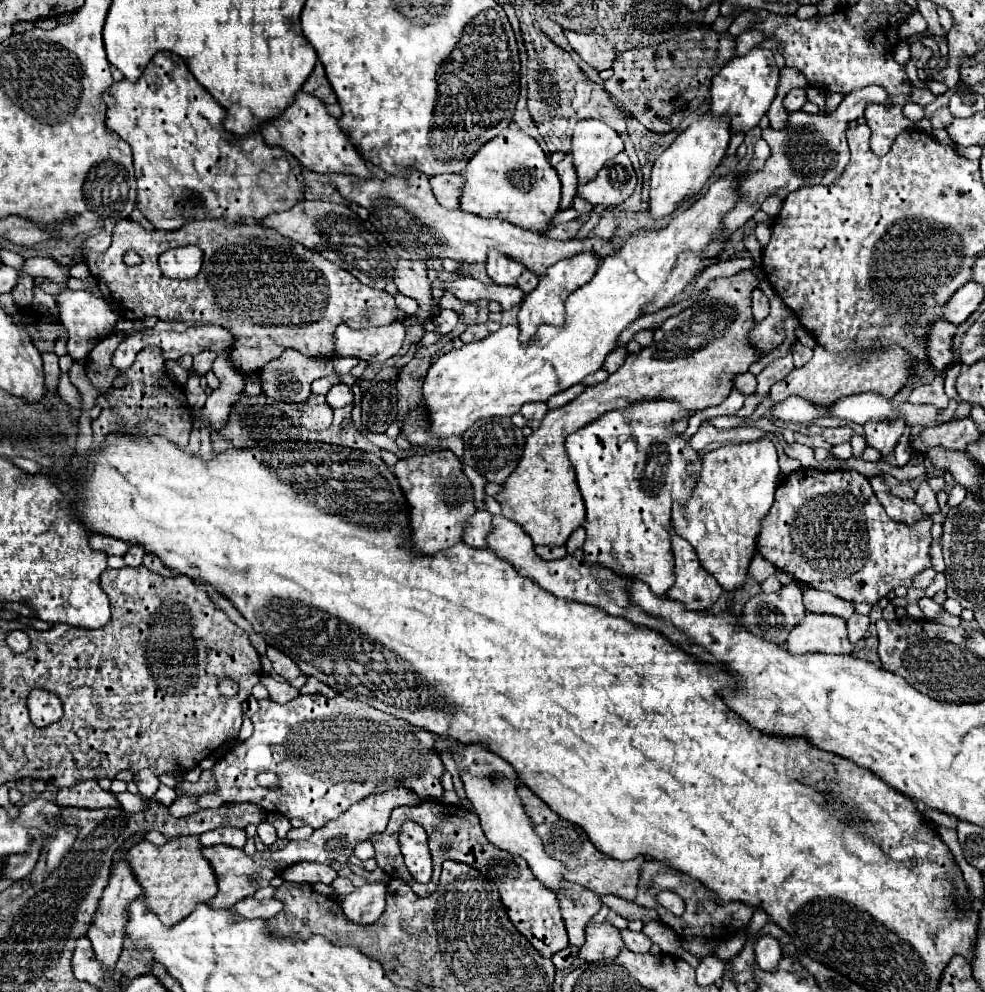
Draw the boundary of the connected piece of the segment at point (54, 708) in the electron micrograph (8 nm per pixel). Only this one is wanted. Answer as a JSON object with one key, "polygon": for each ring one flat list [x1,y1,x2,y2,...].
{"polygon":[[33,690,33,694,29,694,29,712,35,726,49,726,51,722,57,722,61,718,63,708,55,694]]}

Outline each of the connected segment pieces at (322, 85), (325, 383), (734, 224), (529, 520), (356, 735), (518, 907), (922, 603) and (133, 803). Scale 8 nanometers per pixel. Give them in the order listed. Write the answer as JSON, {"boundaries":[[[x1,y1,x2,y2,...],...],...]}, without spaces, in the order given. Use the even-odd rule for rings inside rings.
{"boundaries":[[[321,62,315,64,313,72,311,72,309,78,305,80,303,92,317,96,317,98,323,100,325,104,337,104,335,92,333,92,333,88,331,88,331,84,329,84,329,80,327,80,327,76,325,76,325,70,323,70,323,64,321,64]],[[335,374,335,376,331,376,331,378,319,378,319,380,315,380,315,382,311,384,311,392,313,392,313,394,327,394,327,392,329,392,329,386,331,386,333,382,341,382,339,374]],[[865,86,861,90,847,94,843,98,843,102,839,104,839,108,831,114,821,114,821,112,807,114,803,110,797,110,797,112,789,112,789,120,787,120,785,128,781,128,781,130,775,130,771,126,765,128,763,138,767,140,767,144,771,148,767,166,765,166,765,170,749,174,749,178,745,178,745,182,741,182,741,190,745,190,745,194,749,194,749,198,745,198,745,202,741,202,741,206,737,206,737,210,731,210,729,214,725,214,725,238,721,238,721,242,715,242,713,246,709,246,709,258,717,256,723,250,725,240,729,240,729,236,739,226,743,226,749,218,755,216,755,212,759,210,759,206,765,198,779,196,783,200,787,194,791,194,803,186,833,184,843,174,843,170,849,162,849,148,847,148,847,138,845,138,847,124,851,120,857,120,859,116,863,116,863,112,869,104,883,104,885,100,887,100,885,88]],[[749,270,709,282,707,296,659,326,653,344,641,348,641,354,629,354,623,366,605,382,589,386,581,396,561,408,547,410,541,426,527,438,521,462,495,496,503,516,517,522,533,538,535,546,565,546,569,536,585,522,583,498,563,446,565,436,599,418,603,412,625,408,641,398,677,400,693,412,721,404,733,388,729,378,747,372,757,360,753,348,745,342,745,334,753,328,749,310,751,290,757,286,759,278]],[[343,694,335,698,327,696,297,696,287,704,277,704,271,698,259,700,259,710,251,716,255,726,253,736,237,746,233,746,223,758,211,768,217,790,199,796,183,794,171,804,173,816,189,816,199,808,219,808,229,802,253,802,267,812,281,812,285,818,299,818,315,830,325,826,329,820,341,816,351,804,363,798,395,788,397,784,413,790,419,798,441,800,443,788,439,778,443,774,443,764,439,754,433,750,433,734,421,730,405,720,391,714,379,712,361,700,349,700],[263,770,273,770,279,776,279,788,263,788,257,784,255,776]],[[421,800,421,804,417,804,417,806,399,806,391,814,387,830,371,836,371,844,375,846,377,866,381,870,385,870,389,876,399,876,401,880,405,880,417,896,429,896,437,888,441,864,447,858,455,858,457,862,465,862,465,864,481,870,487,878,497,882,497,888,499,888,499,894,501,894,501,900,503,900,503,906,505,906,509,918,515,922,517,930,521,930,521,934,525,934,525,938,529,938,529,942,533,942,533,946,541,954,551,958,555,952,569,946,557,896,553,892,549,892,541,882,537,882,537,878,531,874,531,870,523,858,513,856,503,850,497,850,491,842,487,842,475,812,471,812,463,806,447,806,443,802,433,802,433,800],[405,820,423,824,423,828,429,834,429,850,433,856,433,878,427,884,415,882,403,862,403,854,399,850,399,828]],[[921,598,917,604,919,604,919,608,923,610,923,614,925,614,927,620,933,620,933,618,939,616,941,610,943,610,941,604,937,604,933,598]],[[128,791,115,794,115,797,123,807,125,812,137,813,142,812,147,807,148,799,141,796,141,794,132,794]]]}

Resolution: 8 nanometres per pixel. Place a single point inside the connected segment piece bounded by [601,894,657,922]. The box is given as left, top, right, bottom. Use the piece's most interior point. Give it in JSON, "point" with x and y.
{"point":[631,910]}

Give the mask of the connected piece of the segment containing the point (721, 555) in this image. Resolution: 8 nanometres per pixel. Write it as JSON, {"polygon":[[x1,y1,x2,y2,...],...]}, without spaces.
{"polygon":[[769,436,757,442,727,444,701,458,701,472,691,498,679,506,673,502,673,524,697,552,701,566,711,572,725,590,743,584,747,566,755,554,761,518,769,512,777,490,777,452]]}

